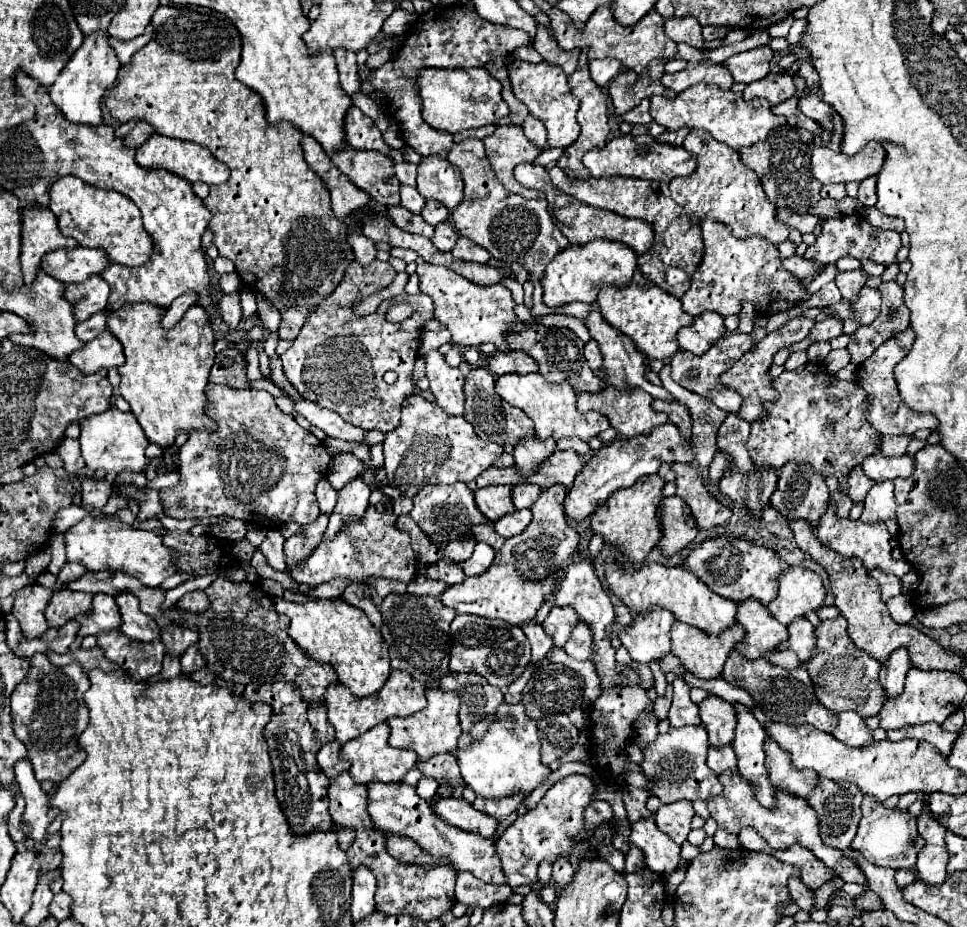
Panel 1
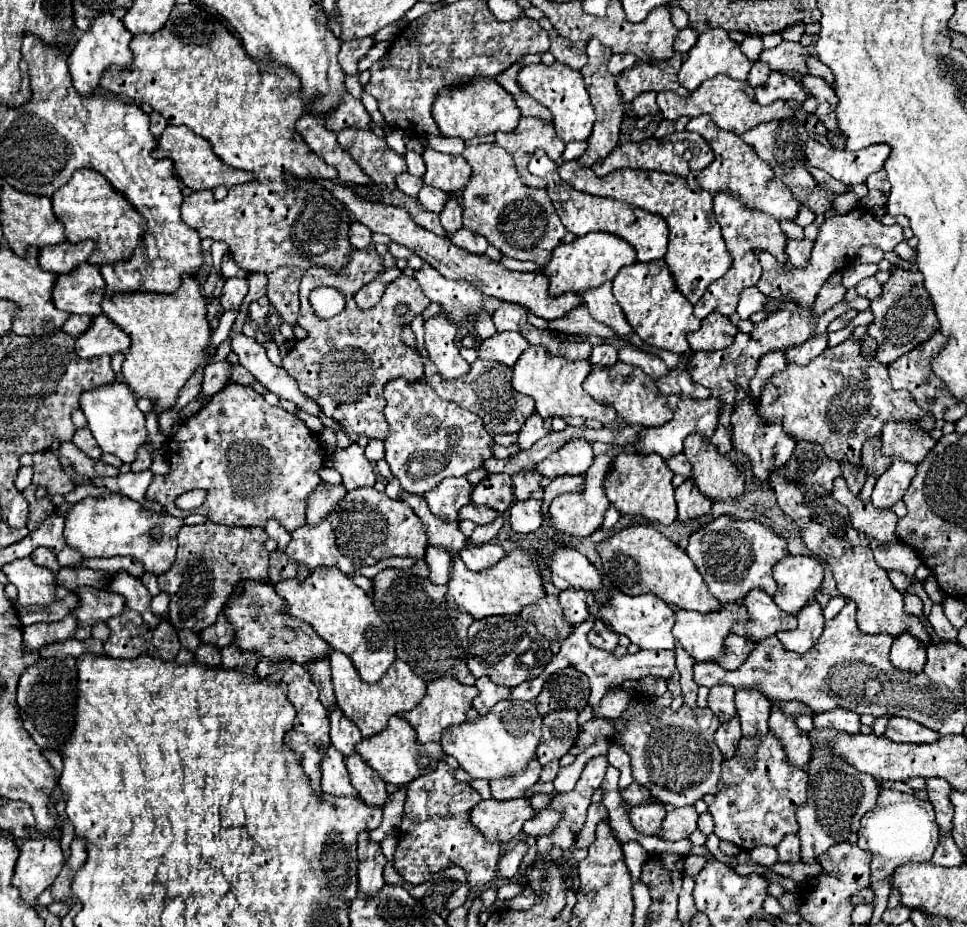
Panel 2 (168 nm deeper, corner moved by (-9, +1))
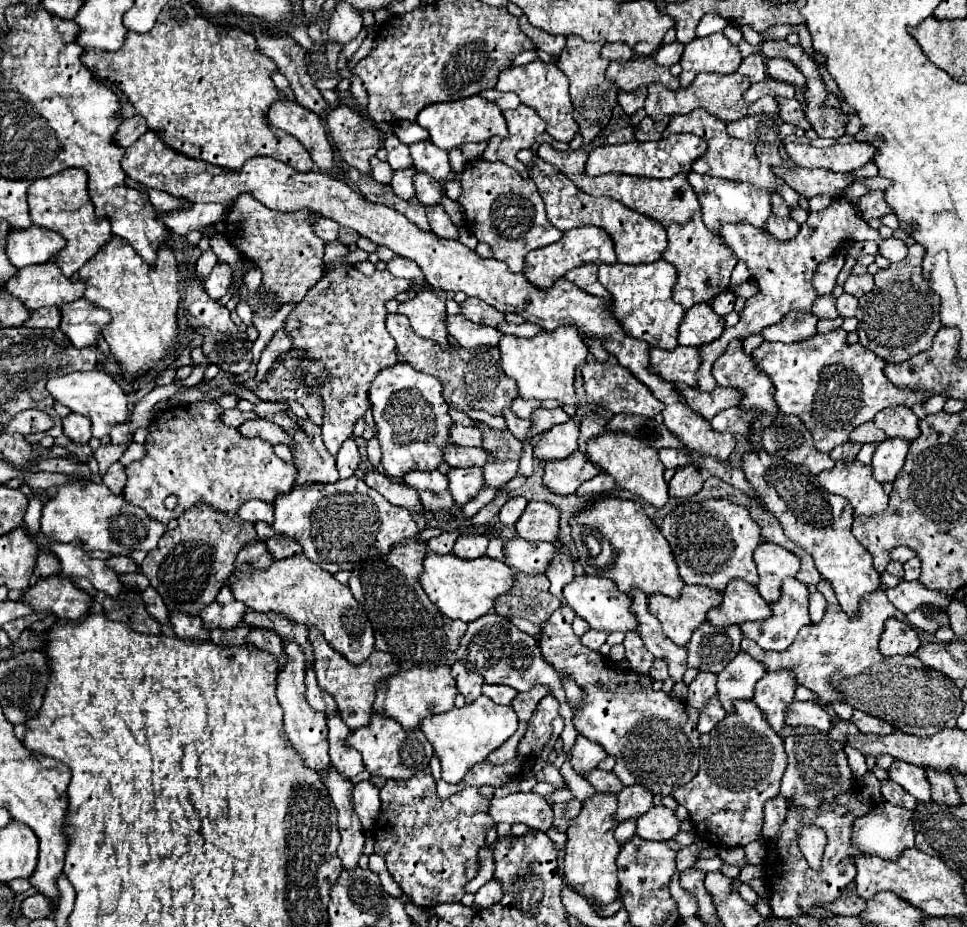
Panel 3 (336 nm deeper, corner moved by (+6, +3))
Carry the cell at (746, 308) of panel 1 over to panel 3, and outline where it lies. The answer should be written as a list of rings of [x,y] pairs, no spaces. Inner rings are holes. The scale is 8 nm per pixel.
[[[737,262],[737,266],[735,266],[735,270],[733,270],[733,276],[731,276],[731,288],[733,286],[737,286],[737,284],[741,284],[741,282],[745,282],[745,280],[749,280],[749,268],[745,266],[745,262]]]

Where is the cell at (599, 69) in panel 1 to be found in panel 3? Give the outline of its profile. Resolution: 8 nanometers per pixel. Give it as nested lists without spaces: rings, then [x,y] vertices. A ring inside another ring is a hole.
[[[613,42],[613,44],[603,46],[603,56],[607,60],[629,60],[635,56],[635,52],[625,42]]]

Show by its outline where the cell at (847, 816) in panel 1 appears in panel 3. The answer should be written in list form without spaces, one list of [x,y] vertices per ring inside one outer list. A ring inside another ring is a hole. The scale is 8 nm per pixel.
[[[809,726],[793,728],[791,734],[785,738],[785,752],[787,752],[787,770],[783,774],[781,794],[787,802],[797,800],[797,804],[801,804],[803,808],[817,808],[821,800],[833,800],[837,792],[851,788],[855,782],[843,746],[831,740],[829,734],[823,730]]]

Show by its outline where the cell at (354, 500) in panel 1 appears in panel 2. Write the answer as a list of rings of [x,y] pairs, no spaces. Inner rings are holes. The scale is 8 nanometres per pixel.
[[[350,444],[344,450],[334,452],[334,468],[342,474],[344,488],[350,492],[354,488],[374,486],[374,470],[372,464],[364,458],[364,448],[358,444]]]

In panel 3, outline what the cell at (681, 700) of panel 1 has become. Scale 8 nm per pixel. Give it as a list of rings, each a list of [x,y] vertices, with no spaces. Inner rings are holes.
[[[633,590],[629,592],[629,596],[633,598],[633,604],[631,604],[631,612],[635,614],[637,618],[637,634],[641,636],[643,644],[647,646],[647,650],[657,656],[657,658],[663,658],[667,660],[669,664],[669,676],[675,680],[675,682],[681,682],[683,680],[683,672],[687,670],[685,668],[685,648],[673,644],[673,640],[669,640],[663,630],[661,630],[661,622],[647,610],[647,596],[645,592],[641,590]]]

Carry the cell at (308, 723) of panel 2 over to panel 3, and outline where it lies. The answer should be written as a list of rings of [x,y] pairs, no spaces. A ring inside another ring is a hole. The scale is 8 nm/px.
[[[251,628],[247,634],[247,642],[255,644],[257,648],[263,648],[267,652],[271,652],[279,660],[279,670],[287,662],[287,656],[281,650],[281,638],[275,634],[275,630],[263,630],[263,628]]]

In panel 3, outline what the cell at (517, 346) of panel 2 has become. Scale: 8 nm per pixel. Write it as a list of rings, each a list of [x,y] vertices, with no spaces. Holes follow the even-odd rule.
[[[461,314],[455,316],[445,316],[447,322],[447,334],[465,348],[473,348],[473,346],[497,346],[499,338],[503,336],[497,328],[491,326],[481,326],[475,324],[467,318],[463,318]]]

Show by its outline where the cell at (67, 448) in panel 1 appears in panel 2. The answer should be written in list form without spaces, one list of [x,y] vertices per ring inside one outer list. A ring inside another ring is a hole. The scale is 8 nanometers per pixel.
[[[80,428],[80,430],[76,430],[76,434],[74,434],[74,438],[72,438],[72,442],[88,456],[88,458],[92,458],[92,460],[100,460],[100,448],[96,448],[96,444],[94,444],[94,438],[92,438],[92,432],[88,430],[88,428]]]

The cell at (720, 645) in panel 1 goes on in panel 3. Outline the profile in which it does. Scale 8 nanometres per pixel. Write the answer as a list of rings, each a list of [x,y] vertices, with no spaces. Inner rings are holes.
[[[683,586],[679,598],[653,592],[647,596],[647,608],[663,624],[665,636],[677,646],[685,646],[691,640],[695,628],[707,620],[707,610],[721,604],[721,592],[707,586]]]

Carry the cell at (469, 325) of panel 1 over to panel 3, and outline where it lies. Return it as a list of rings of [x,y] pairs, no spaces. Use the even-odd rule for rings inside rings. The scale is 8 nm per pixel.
[[[393,256],[389,262],[387,262],[387,270],[397,276],[397,278],[407,278],[411,282],[415,282],[417,286],[425,286],[425,278],[421,276],[421,270],[417,268],[417,264],[413,264],[413,260],[405,260],[401,256]]]

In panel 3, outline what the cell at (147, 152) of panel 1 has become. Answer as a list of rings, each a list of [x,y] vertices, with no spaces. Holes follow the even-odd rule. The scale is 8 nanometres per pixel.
[[[145,132],[133,146],[129,146],[123,154],[123,160],[121,160],[121,168],[125,170],[125,174],[137,182],[141,182],[143,186],[147,188],[155,188],[155,190],[163,190],[163,192],[169,192],[171,196],[175,198],[183,198],[183,200],[189,200],[189,202],[219,202],[219,204],[233,204],[241,194],[251,194],[255,200],[259,200],[263,206],[271,208],[271,210],[277,210],[277,212],[299,212],[299,210],[309,210],[317,216],[323,216],[323,218],[329,218],[329,220],[335,220],[339,226],[349,226],[353,228],[357,234],[369,238],[371,242],[375,244],[381,244],[381,246],[387,246],[389,250],[393,250],[397,256],[403,256],[403,258],[409,258],[413,262],[417,262],[417,266],[421,268],[421,272],[425,274],[425,282],[435,288],[435,290],[443,290],[443,292],[465,292],[467,296],[473,296],[473,298],[479,298],[483,302],[487,302],[489,306],[501,310],[501,312],[517,312],[521,314],[527,322],[533,322],[537,326],[541,326],[543,330],[555,330],[559,326],[577,326],[581,334],[585,334],[587,338],[597,338],[597,340],[605,340],[607,336],[611,338],[613,336],[613,344],[609,344],[609,354],[617,356],[619,362],[631,370],[651,392],[655,398],[659,398],[663,404],[665,404],[665,410],[663,410],[663,420],[665,420],[665,426],[677,434],[677,438],[687,446],[687,450],[695,450],[695,452],[703,452],[705,456],[717,456],[719,460],[727,460],[729,454],[733,452],[735,448],[735,436],[733,434],[721,434],[721,432],[715,432],[711,428],[711,422],[705,420],[699,412],[691,410],[687,404],[685,404],[685,398],[677,392],[675,384],[673,382],[667,382],[663,380],[661,376],[653,376],[651,372],[651,366],[649,366],[649,344],[643,342],[643,340],[637,340],[633,336],[629,336],[623,326],[619,324],[619,320],[615,318],[613,310],[611,310],[611,300],[605,300],[605,298],[599,298],[599,296],[591,296],[583,290],[579,290],[575,284],[571,284],[569,280],[561,278],[557,280],[551,288],[547,290],[541,290],[533,284],[529,284],[529,280],[525,280],[525,276],[521,272],[509,272],[509,268],[505,268],[505,264],[501,264],[499,260],[493,260],[493,258],[481,258],[475,254],[475,250],[463,246],[459,240],[445,240],[445,238],[439,238],[435,236],[433,232],[423,232],[421,228],[417,228],[411,220],[407,220],[403,214],[397,214],[393,208],[387,208],[383,204],[373,204],[369,200],[365,200],[361,194],[357,194],[355,190],[351,190],[345,182],[341,180],[335,180],[331,178],[329,174],[325,172],[297,172],[293,168],[289,168],[287,164],[281,164],[279,160],[273,160],[273,158],[265,158],[265,156],[255,156],[251,158],[241,170],[227,170],[227,168],[221,168],[221,166],[213,166],[213,164],[207,164],[207,162],[201,162],[201,160],[193,160],[193,158],[187,158],[187,156],[181,156],[181,154],[175,154],[171,152],[171,148],[167,148],[161,138],[155,134],[155,132]]]

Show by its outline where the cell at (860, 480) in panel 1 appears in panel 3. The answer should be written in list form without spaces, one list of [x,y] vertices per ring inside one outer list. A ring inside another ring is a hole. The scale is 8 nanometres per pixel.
[[[865,422],[865,424],[857,426],[851,432],[851,442],[861,442],[861,444],[867,444],[867,442],[883,442],[885,438],[887,438],[885,432],[881,432],[873,422]]]

